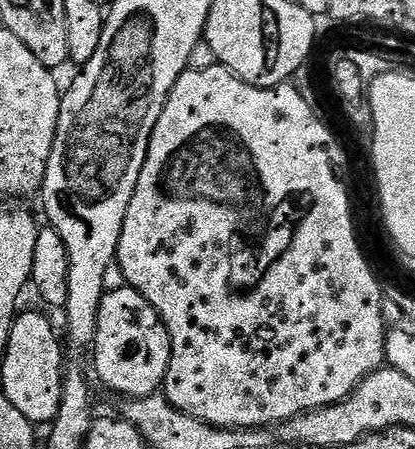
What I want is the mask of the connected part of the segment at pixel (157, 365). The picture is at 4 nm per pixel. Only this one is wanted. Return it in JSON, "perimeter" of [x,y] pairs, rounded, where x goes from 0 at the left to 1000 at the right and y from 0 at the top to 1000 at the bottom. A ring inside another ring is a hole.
{"perimeter":[[[308,639],[265,641],[239,684],[234,744],[222,775],[234,777],[234,840],[263,866],[294,875],[294,886],[328,889],[366,884],[395,860],[398,837],[407,824],[412,800],[412,755],[402,728],[388,715],[388,704],[364,675],[335,650]]]}

